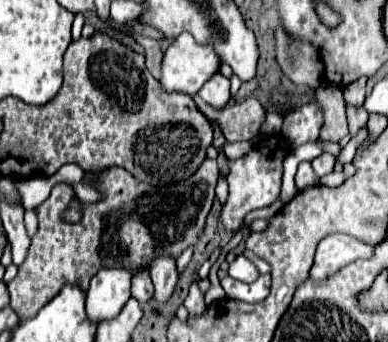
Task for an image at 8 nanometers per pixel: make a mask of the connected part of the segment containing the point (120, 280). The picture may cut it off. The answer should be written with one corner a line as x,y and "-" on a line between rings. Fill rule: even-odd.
101,269
87,289
85,311
87,317
99,325
119,315
119,309
131,297
131,273
125,269

